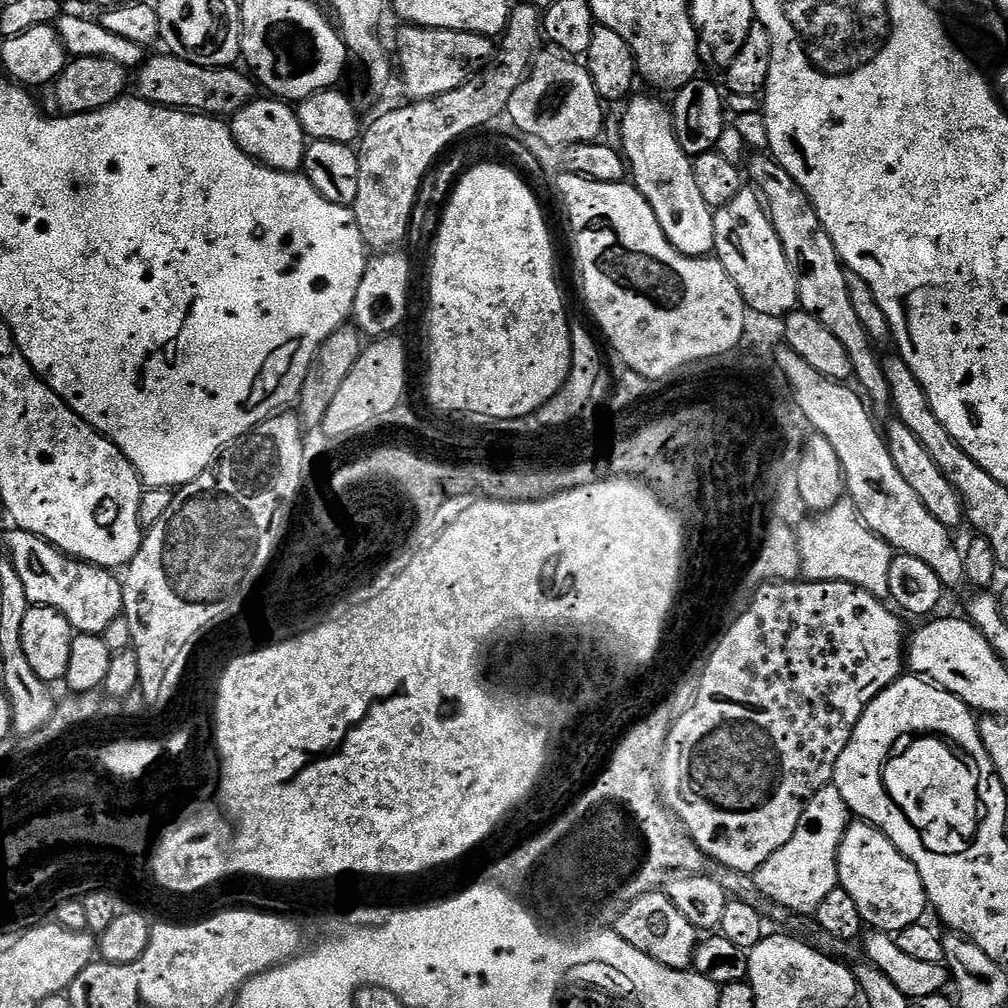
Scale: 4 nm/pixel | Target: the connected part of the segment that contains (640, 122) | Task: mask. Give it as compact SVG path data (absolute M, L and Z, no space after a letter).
M633 97L627 103L627 110L622 118L622 147L630 176L633 176L633 185L650 202L659 225L667 240L674 245L676 252L686 254L688 257L709 257L714 251L714 212L703 201L699 193L698 185L695 184L694 170L691 157L682 150L677 140L673 113L660 102L650 98Z

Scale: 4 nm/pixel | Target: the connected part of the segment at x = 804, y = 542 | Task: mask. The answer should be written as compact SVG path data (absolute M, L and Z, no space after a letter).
M841 498L830 510L808 519L812 520L800 523L794 530L801 573L807 581L846 581L875 596L888 596L894 550L865 526L852 500Z

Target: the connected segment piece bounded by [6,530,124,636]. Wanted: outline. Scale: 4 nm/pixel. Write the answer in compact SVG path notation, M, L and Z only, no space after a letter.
M19 530L9 534L6 555L11 558L14 570L18 570L18 578L22 578L29 605L58 610L77 633L99 636L114 618L122 615L124 585L115 571L74 560L41 536Z

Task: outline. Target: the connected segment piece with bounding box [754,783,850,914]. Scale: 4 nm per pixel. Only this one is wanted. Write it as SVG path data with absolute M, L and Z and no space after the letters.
M835 783L827 784L806 806L798 822L798 830L782 850L770 854L770 858L754 873L756 885L765 900L786 906L790 914L808 912L814 914L822 898L838 886L838 846L846 834L850 813Z

